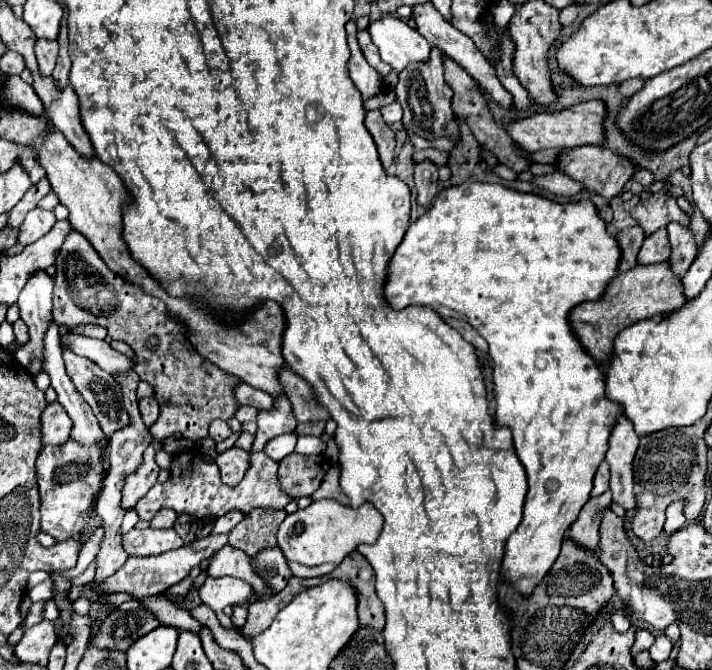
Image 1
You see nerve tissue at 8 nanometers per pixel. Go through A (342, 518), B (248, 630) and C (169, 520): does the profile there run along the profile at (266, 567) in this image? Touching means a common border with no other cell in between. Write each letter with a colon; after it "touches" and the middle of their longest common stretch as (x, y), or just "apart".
A: touches (283, 553)
B: touches (286, 584)
C: apart

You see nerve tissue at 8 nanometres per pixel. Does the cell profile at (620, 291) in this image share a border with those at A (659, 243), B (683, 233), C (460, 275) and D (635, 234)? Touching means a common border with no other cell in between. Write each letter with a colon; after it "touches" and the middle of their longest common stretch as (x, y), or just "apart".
A: touches (653, 263)
B: touches (673, 270)
C: touches (576, 333)
D: touches (628, 269)

